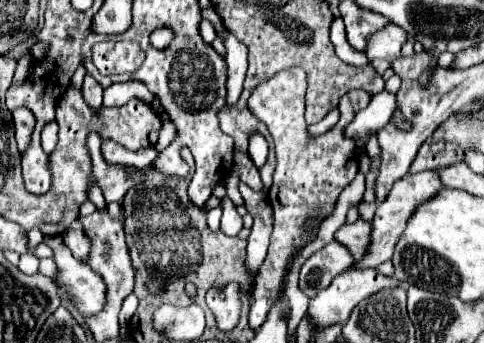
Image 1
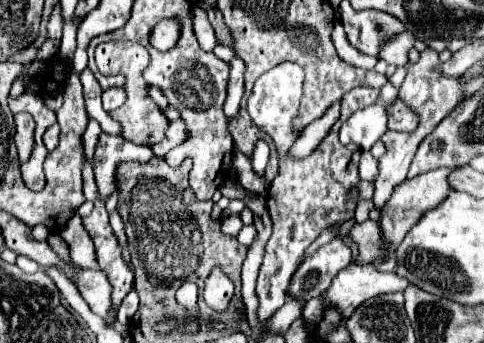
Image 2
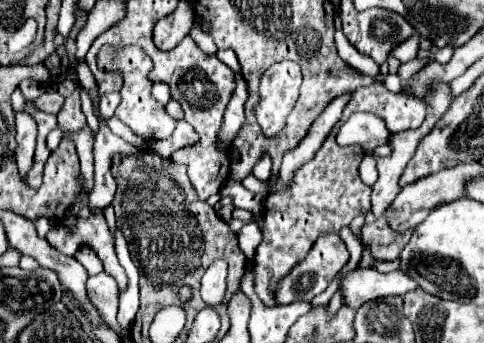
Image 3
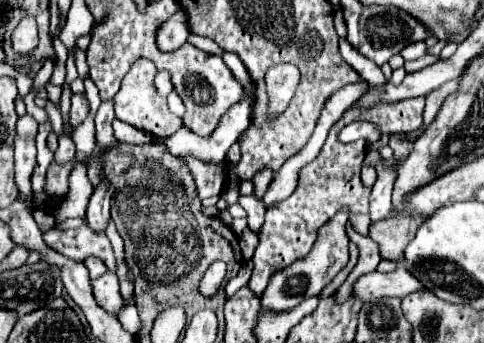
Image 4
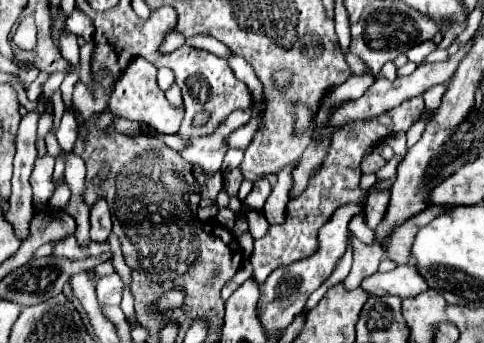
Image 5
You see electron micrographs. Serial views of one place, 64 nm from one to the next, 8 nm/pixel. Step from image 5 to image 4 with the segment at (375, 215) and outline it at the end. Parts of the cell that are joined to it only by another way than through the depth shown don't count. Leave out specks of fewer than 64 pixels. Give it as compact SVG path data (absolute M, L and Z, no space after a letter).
M386 162L378 164L376 172L378 172L378 180L372 186L370 212L368 212L372 224L390 216L390 208L392 208L390 196L392 196L392 186L394 186L394 178L396 178L396 170Z

